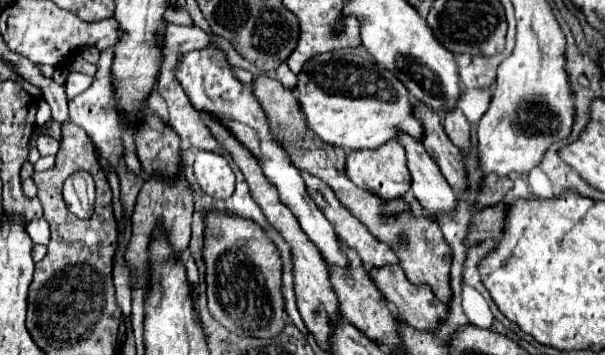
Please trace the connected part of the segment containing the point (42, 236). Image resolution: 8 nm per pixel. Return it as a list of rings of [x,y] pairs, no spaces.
[[[31,221],[27,225],[27,233],[33,239],[33,243],[41,243],[41,245],[49,243],[49,225],[45,221]]]

